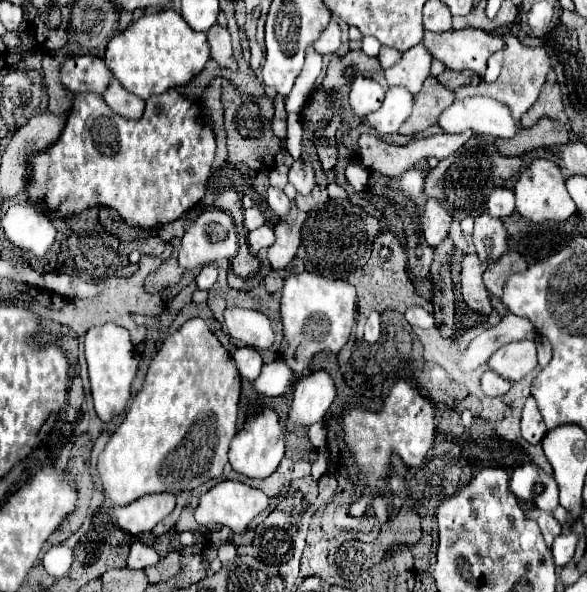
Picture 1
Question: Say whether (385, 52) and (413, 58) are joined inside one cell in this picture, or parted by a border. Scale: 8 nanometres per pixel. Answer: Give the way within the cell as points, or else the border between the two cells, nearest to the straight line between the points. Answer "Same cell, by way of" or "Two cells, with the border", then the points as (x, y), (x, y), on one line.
Two cells, with the border (385, 70), (393, 67), (400, 61), (402, 52)

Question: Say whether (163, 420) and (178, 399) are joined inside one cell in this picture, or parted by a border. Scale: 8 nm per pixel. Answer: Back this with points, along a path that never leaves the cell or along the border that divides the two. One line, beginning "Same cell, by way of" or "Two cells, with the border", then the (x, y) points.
Same cell, by way of (172, 408)

